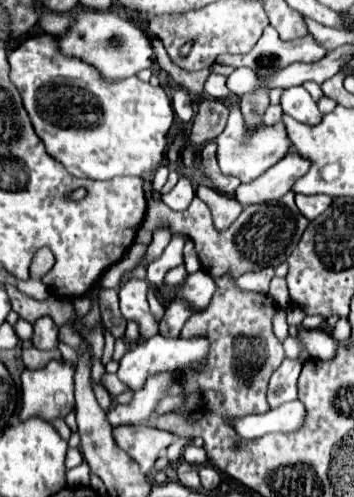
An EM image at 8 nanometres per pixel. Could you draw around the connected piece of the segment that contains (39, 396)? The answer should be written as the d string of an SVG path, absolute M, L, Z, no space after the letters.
M49 360L39 370L23 370L21 372L21 412L19 418L27 420L31 416L41 416L45 420L65 418L75 408L73 398L73 370L75 364L69 360Z

